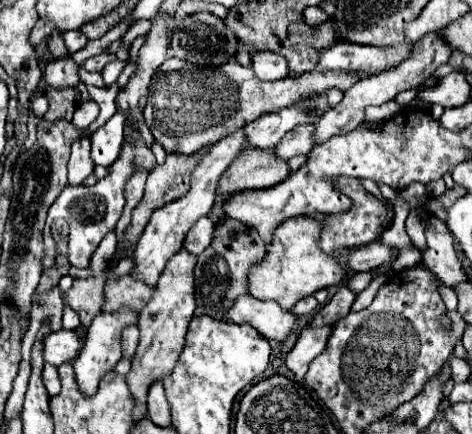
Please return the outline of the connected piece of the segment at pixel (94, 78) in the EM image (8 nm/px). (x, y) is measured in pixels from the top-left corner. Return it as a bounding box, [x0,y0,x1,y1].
[78,67,104,87]

